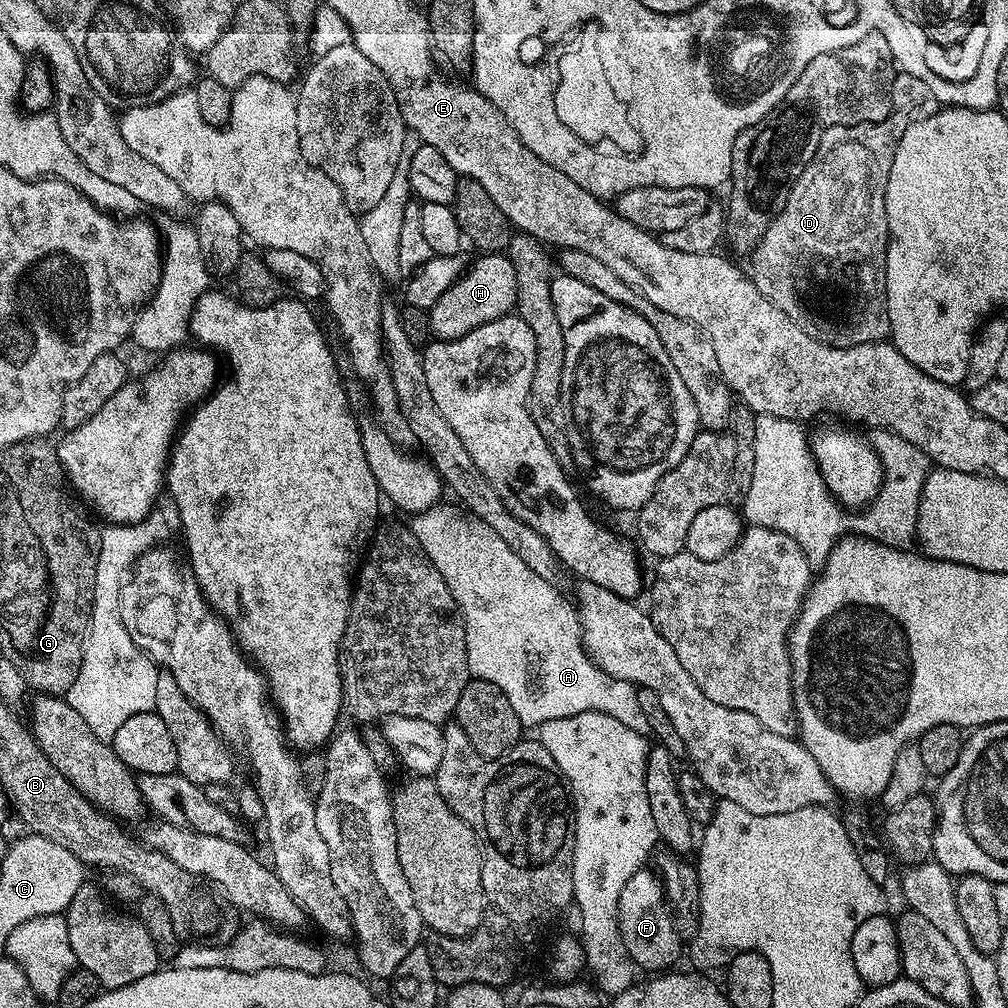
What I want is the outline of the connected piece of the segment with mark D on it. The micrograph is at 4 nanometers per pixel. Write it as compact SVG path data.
M905 71L897 74L892 87L892 112L890 115L877 124L851 124L850 126L827 128L820 135L820 141L812 160L802 170L802 174L796 179L795 184L789 188L786 206L778 214L778 218L774 218L774 222L770 222L766 234L752 249L750 278L754 282L754 286L763 296L770 298L770 302L774 302L774 306L778 306L778 310L782 310L782 314L786 314L786 318L790 318L790 322L794 322L803 332L810 334L810 338L818 338L818 342L833 344L835 348L849 348L852 344L878 344L889 339L890 322L888 321L888 299L886 298L886 250L888 249L886 182L890 178L890 165L894 163L894 150L898 150L898 142L902 138L902 134L906 134L913 119L921 116L933 116L940 111L941 107L940 101L934 98L934 90L930 90L930 86L926 86L926 82L922 82L922 78L914 78L914 74Z

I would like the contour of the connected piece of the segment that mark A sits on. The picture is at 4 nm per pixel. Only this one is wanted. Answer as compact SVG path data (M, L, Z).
M441 502L415 513L410 527L434 570L442 574L442 582L446 582L464 622L469 673L475 679L498 686L498 690L506 694L510 706L514 706L514 714L518 714L521 725L539 726L554 718L597 712L618 718L622 726L630 726L639 736L651 737L650 722L646 722L646 714L642 714L642 706L638 706L637 685L606 674L585 652L575 603L571 599L564 600L563 594L556 592L557 585L553 581L534 574L534 570L530 570L530 566L490 530L490 526L477 519L471 520L467 515L459 516L446 504Z

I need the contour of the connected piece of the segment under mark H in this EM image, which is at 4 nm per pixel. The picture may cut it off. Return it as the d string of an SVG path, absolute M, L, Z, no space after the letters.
M490 252L480 254L475 257L477 260L467 265L463 274L434 302L432 308L427 309L428 313L428 331L437 340L457 340L470 330L478 330L478 326L486 326L486 322L494 322L498 318L509 315L516 307L516 295L518 294L518 278L514 274L512 260L504 252Z

